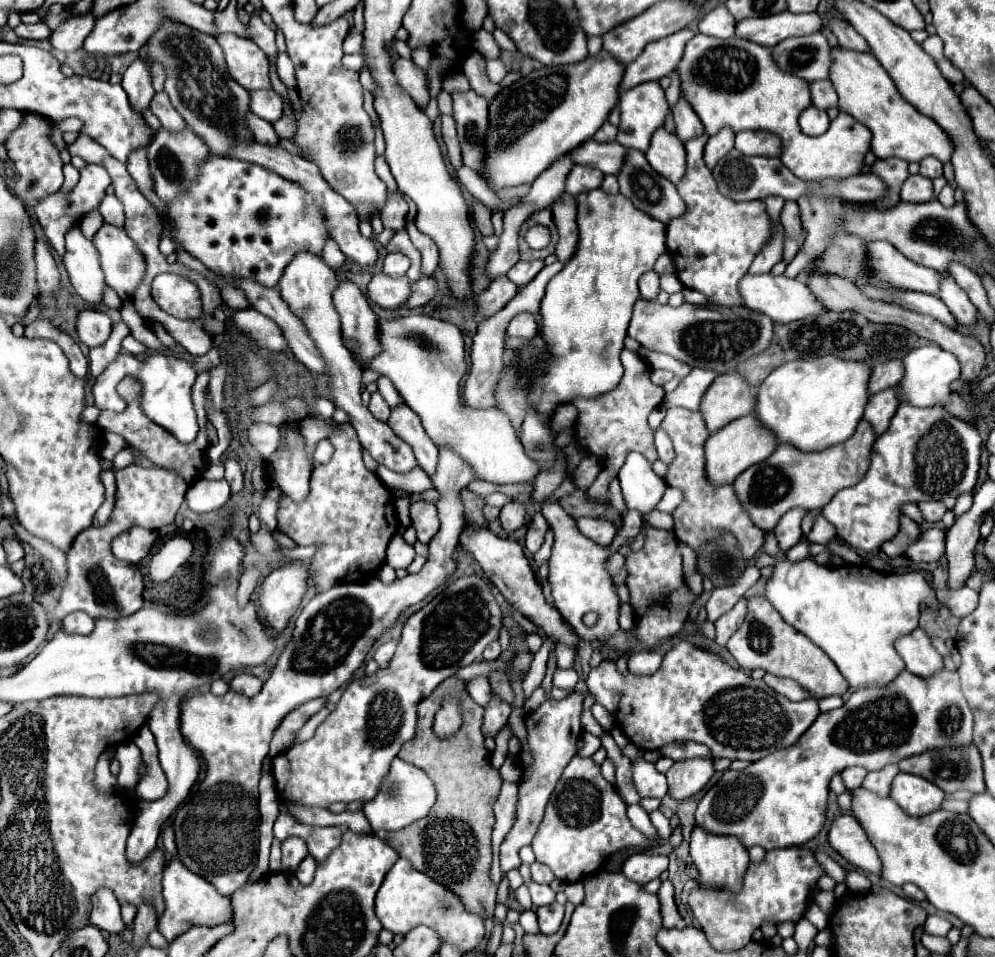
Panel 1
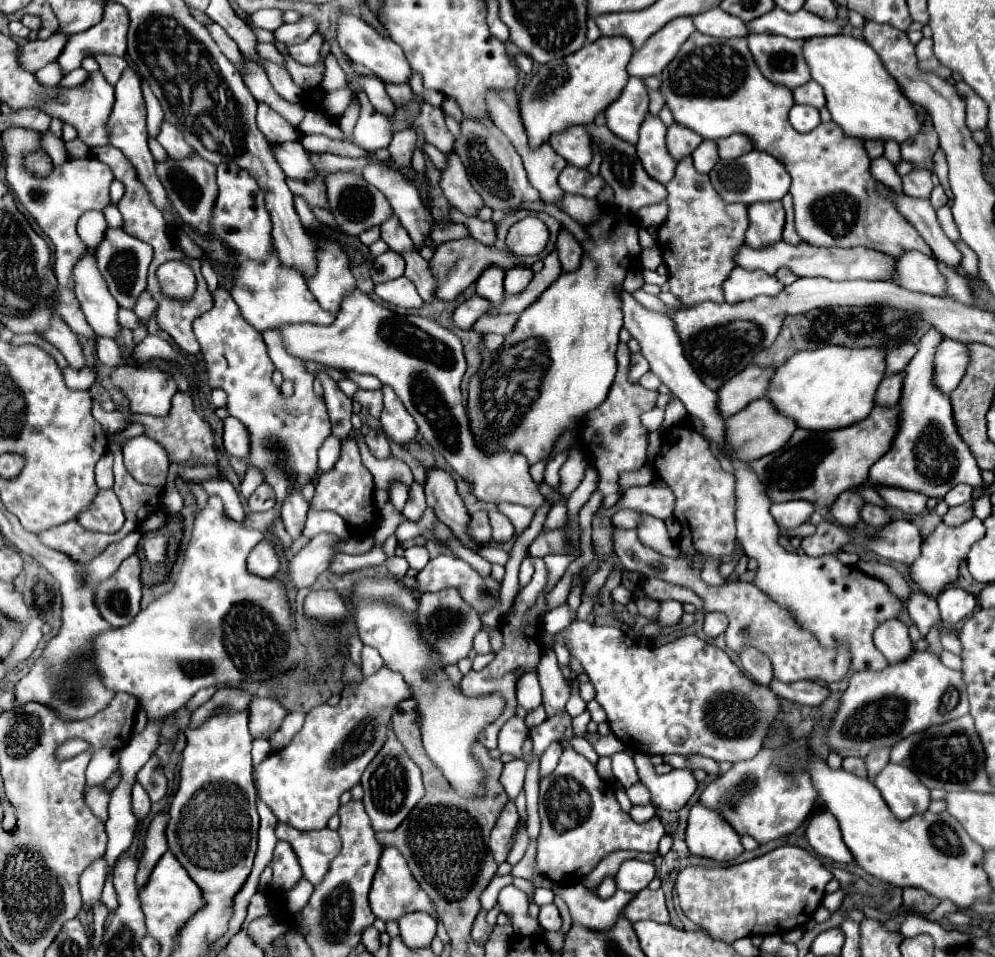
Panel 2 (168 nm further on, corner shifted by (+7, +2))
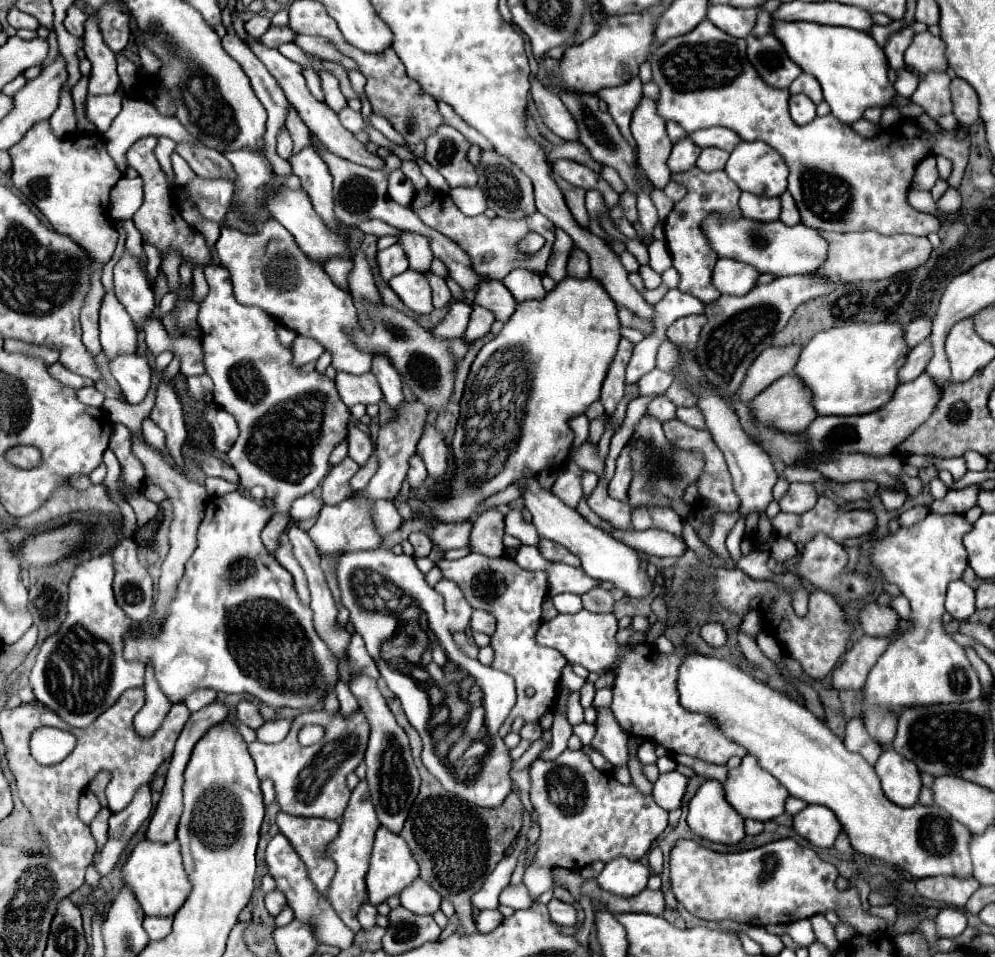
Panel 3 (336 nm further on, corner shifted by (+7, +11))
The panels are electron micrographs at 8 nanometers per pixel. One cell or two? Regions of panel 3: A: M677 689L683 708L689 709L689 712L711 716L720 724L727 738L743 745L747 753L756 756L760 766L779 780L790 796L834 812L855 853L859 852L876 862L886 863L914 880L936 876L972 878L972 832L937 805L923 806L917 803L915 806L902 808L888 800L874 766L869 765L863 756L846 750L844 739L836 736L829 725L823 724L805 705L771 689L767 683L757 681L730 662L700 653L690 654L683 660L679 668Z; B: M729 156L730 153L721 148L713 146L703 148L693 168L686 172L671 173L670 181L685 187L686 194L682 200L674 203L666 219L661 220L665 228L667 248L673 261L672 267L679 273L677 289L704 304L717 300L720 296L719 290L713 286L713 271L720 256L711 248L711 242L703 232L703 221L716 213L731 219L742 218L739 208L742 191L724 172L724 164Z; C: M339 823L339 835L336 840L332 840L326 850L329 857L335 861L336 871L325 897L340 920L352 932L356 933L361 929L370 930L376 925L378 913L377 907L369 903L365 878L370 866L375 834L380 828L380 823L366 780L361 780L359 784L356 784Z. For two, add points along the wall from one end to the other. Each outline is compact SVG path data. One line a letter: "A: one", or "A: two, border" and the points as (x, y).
A: one
B: two, border (695, 165), (703, 171), (723, 170)
C: two, border (368, 903), (356, 914), (357, 921), (362, 928)

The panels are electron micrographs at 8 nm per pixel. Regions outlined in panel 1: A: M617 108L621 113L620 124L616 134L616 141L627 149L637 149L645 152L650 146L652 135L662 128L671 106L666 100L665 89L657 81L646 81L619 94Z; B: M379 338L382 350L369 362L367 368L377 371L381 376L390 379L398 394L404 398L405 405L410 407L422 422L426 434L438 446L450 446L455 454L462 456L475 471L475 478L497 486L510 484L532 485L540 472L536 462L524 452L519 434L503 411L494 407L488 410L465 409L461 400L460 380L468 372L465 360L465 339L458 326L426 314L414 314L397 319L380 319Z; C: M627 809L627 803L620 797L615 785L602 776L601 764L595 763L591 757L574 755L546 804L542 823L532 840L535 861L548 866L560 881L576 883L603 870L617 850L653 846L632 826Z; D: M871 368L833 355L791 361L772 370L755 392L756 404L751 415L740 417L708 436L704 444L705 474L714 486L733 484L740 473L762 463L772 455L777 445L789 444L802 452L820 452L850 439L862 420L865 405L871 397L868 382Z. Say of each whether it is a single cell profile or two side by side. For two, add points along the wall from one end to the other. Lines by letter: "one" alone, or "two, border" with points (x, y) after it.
A: one
B: one
C: one
D: two, border (752, 412), (754, 417), (774, 436), (777, 444)

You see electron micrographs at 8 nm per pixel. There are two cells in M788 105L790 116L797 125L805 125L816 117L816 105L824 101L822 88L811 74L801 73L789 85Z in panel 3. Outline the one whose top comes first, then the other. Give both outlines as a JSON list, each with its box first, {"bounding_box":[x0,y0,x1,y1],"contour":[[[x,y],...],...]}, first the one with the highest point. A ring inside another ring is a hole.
[{"bounding_box":[788,73,824,105],"contour":[[[801,73],[801,75],[789,85],[788,90],[790,91],[790,95],[803,93],[809,96],[815,105],[819,105],[821,101],[824,101],[821,85],[819,85],[818,80],[811,76],[811,74]]]},{"bounding_box":[788,93,816,125],"contour":[[[800,93],[790,95],[788,99],[790,116],[797,125],[805,125],[816,117],[816,105],[809,96]]]}]

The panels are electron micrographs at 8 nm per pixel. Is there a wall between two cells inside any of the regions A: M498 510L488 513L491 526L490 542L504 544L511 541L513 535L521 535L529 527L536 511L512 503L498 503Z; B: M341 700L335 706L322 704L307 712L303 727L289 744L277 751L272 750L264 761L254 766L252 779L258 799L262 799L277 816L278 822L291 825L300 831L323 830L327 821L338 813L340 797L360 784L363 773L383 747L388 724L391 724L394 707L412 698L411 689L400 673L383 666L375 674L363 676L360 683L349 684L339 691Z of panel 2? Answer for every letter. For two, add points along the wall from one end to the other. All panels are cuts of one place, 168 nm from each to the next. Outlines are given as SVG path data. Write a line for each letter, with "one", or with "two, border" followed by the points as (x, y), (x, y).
A: two, border (497, 510), (508, 518), (514, 534)
B: one

